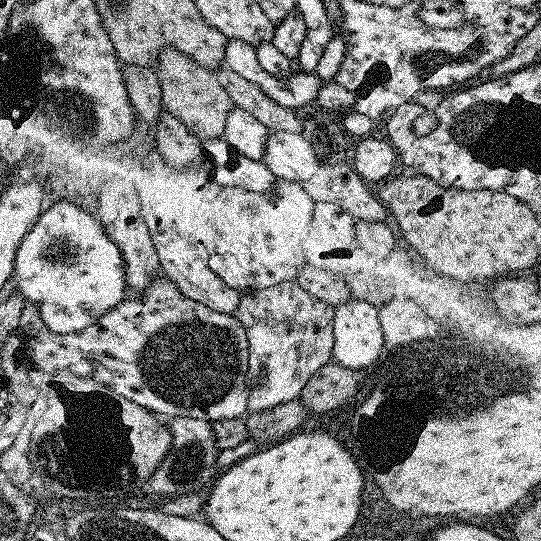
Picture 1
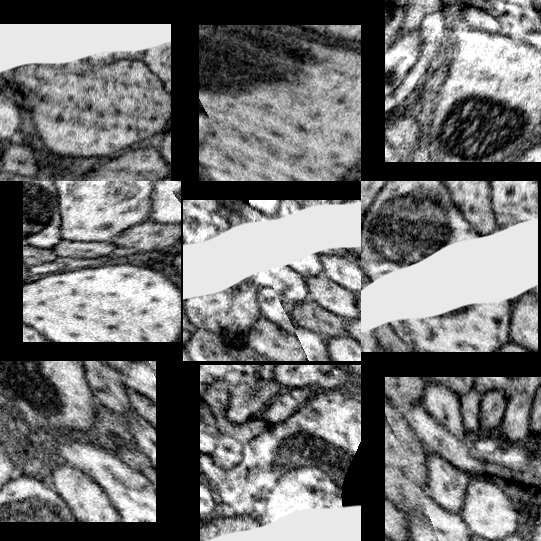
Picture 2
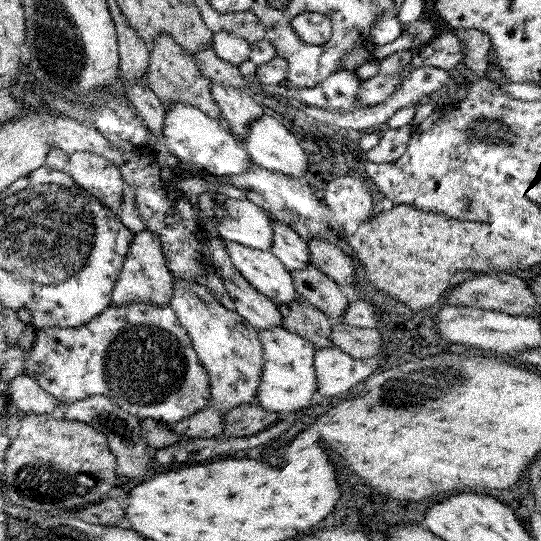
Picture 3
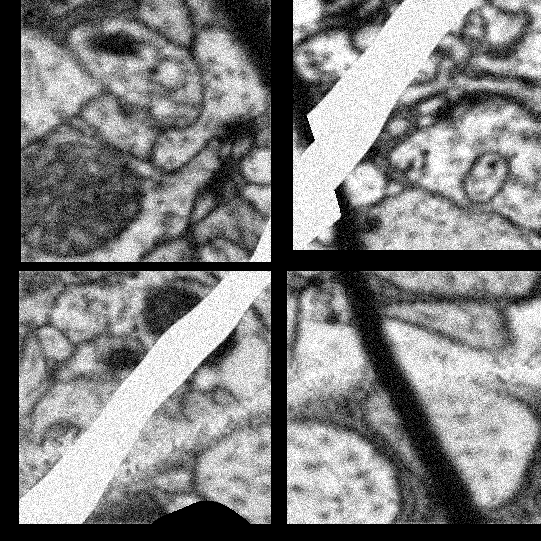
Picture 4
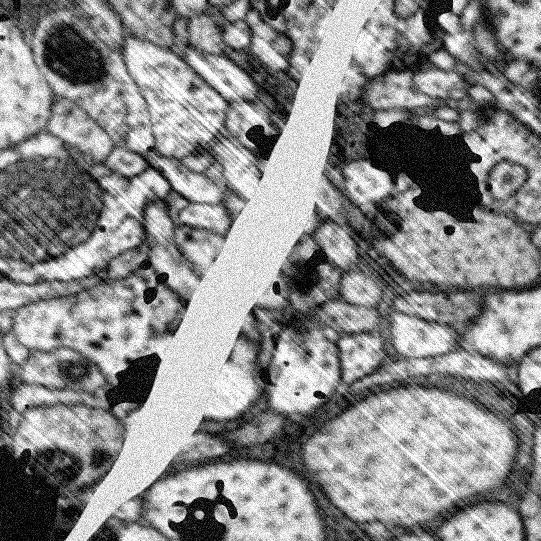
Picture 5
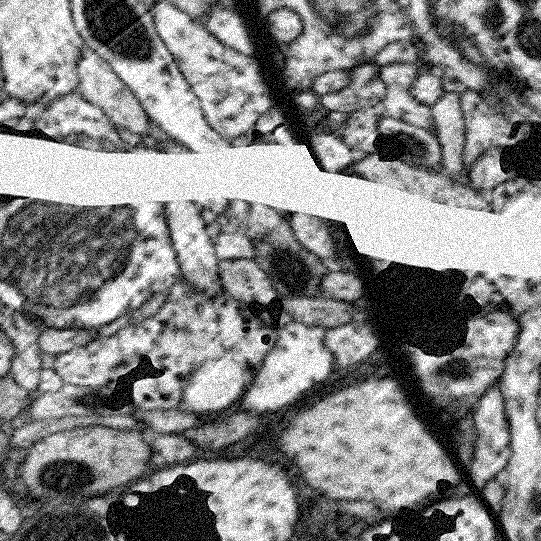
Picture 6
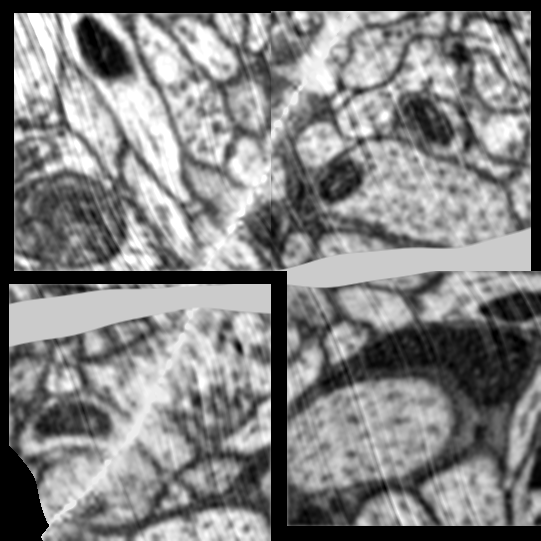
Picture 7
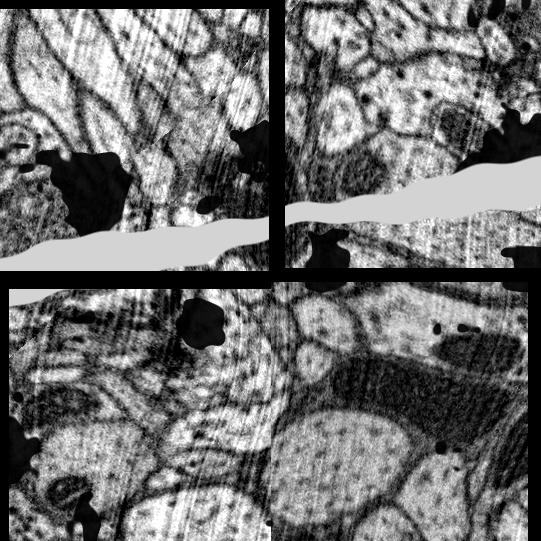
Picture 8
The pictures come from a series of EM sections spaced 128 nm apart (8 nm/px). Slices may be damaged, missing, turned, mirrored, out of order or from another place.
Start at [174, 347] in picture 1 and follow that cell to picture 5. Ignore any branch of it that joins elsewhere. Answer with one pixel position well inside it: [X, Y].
[136, 331]

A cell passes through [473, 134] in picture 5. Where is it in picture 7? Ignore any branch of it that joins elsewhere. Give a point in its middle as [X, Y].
[487, 80]

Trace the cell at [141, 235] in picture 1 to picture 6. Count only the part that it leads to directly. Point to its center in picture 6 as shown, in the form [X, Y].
[99, 84]

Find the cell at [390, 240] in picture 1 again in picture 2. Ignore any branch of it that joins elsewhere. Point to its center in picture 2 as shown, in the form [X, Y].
[341, 270]

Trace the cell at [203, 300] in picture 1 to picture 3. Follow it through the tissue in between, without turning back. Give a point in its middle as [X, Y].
[146, 279]

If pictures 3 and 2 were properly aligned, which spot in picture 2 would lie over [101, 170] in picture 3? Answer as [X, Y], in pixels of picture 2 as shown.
[83, 476]

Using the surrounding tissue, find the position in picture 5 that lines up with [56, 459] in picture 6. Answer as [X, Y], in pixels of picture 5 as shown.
[37, 447]

